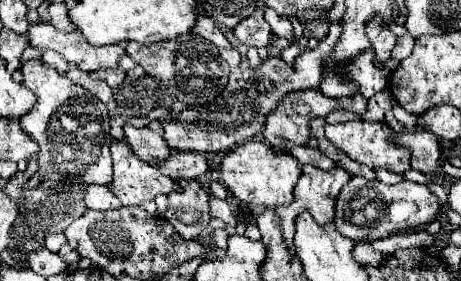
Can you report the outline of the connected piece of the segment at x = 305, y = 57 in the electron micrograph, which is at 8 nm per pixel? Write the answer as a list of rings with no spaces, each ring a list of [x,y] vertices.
[[[332,23],[328,37],[318,43],[316,49],[306,49],[292,65],[282,59],[270,57],[258,69],[246,69],[242,73],[232,73],[226,91],[210,105],[200,109],[180,109],[174,119],[164,129],[164,139],[172,151],[196,151],[196,153],[220,153],[230,151],[238,143],[252,139],[266,123],[266,117],[278,105],[278,99],[290,91],[318,89],[322,83],[322,59],[330,55],[338,35],[342,33],[342,23]]]

